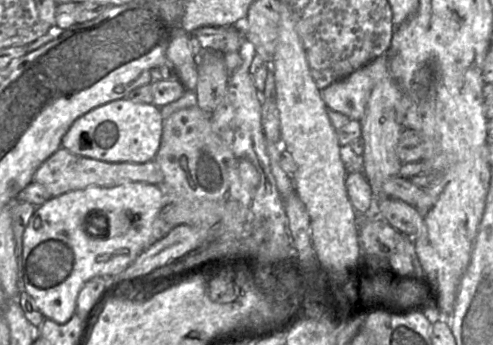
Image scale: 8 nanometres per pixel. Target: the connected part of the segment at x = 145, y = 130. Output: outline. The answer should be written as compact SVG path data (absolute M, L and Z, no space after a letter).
M122 98L79 117L62 138L61 147L75 155L106 162L145 163L155 158L160 147L162 126L159 107Z

